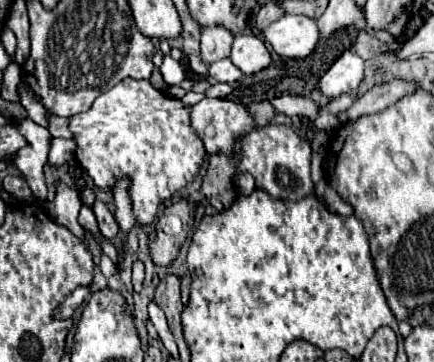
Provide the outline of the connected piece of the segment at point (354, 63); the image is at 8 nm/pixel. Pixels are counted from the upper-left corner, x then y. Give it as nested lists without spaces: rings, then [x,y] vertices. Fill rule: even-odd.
[[[348,49],[324,73],[324,77],[320,79],[320,91],[328,97],[356,93],[362,79],[364,79],[364,61],[352,49]]]

